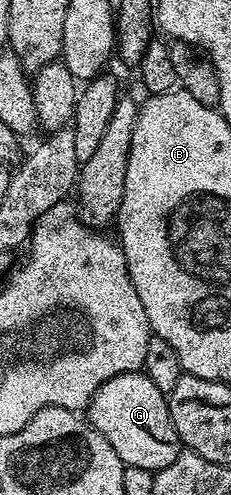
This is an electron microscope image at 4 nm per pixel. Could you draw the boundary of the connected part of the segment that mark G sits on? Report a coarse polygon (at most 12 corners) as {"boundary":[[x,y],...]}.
{"boundary":[[144,371],[103,382],[87,419],[124,464],[155,473],[183,450]]}

